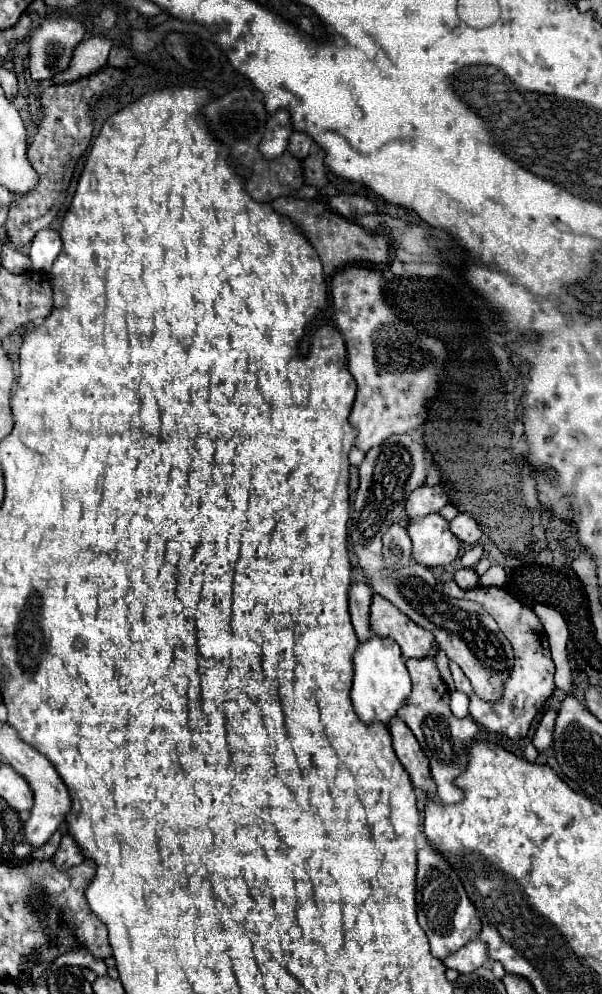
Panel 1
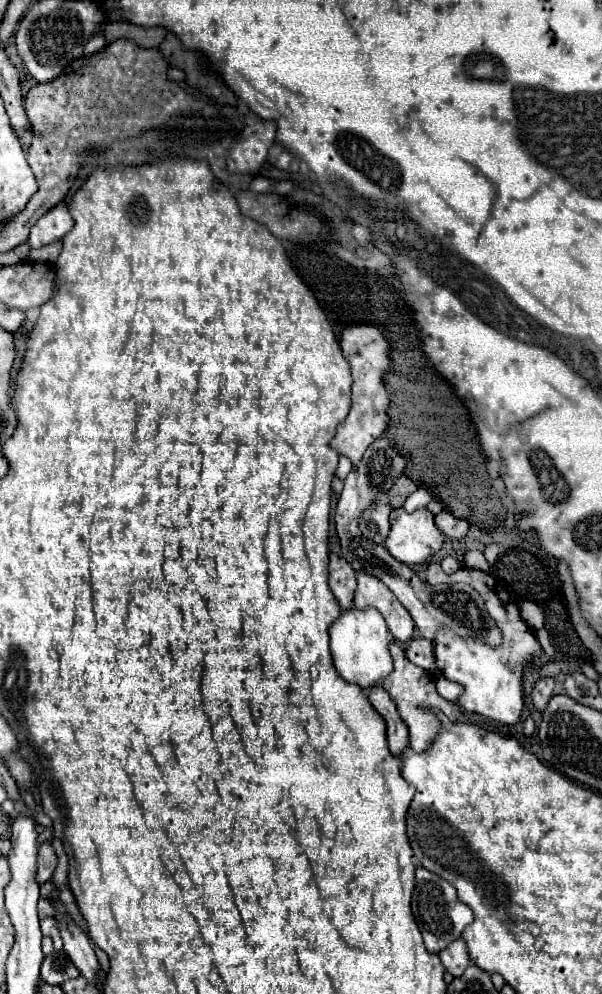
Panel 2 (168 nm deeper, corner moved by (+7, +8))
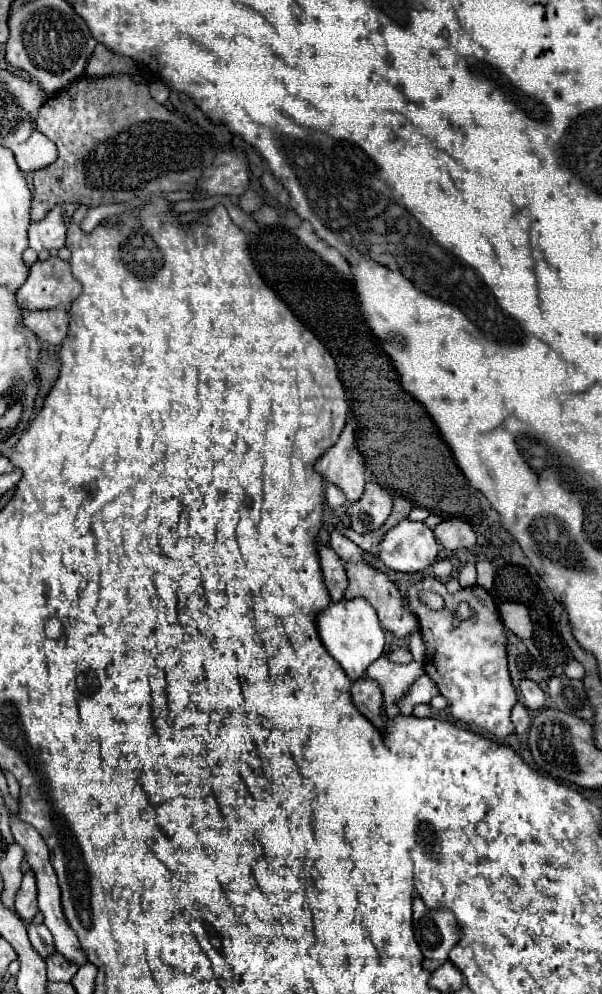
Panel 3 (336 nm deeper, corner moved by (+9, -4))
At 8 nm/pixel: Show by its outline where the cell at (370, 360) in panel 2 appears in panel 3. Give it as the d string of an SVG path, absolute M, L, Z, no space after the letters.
M348 419L340 439L318 461L316 469L326 483L344 491L348 501L358 501L364 491L364 461L354 447L354 419Z

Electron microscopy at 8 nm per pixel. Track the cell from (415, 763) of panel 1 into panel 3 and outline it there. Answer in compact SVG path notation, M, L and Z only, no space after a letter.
M362 677L362 681L352 681L350 695L352 695L354 707L358 707L358 711L382 731L386 721L380 717L382 693L378 689L378 683L370 677Z

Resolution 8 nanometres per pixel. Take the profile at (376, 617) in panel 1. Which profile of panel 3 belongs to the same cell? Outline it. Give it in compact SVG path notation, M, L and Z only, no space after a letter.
M348 561L348 563L344 563L344 567L346 567L346 575L348 575L348 587L346 587L346 593L344 593L346 599L366 597L366 601L376 609L382 627L386 631L390 631L392 635L396 635L396 637L408 637L410 633L418 631L416 617L408 611L406 603L402 601L402 597L400 597L400 593L396 589L396 585L390 581L390 577L384 571L374 569L372 565L366 565L364 561L362 563Z

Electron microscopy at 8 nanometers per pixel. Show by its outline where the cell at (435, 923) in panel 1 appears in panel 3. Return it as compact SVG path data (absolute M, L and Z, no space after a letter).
M420 897L414 899L414 933L422 949L422 967L428 971L438 969L448 961L448 951L460 939L456 919L446 909L428 909Z

